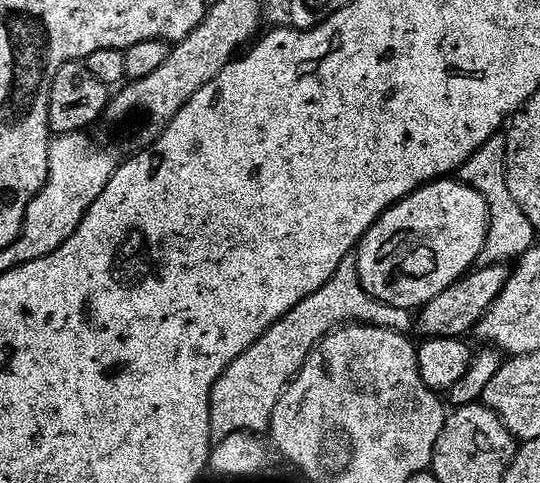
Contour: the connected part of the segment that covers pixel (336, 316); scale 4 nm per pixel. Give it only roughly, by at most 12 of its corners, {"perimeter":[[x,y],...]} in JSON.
{"perimeter":[[356,256],[298,302],[212,391],[212,435],[264,434],[317,344],[413,309],[362,286]]}

